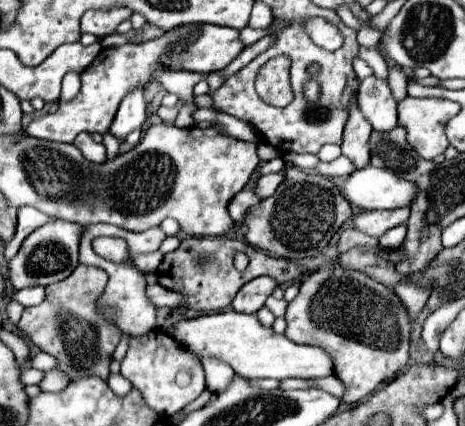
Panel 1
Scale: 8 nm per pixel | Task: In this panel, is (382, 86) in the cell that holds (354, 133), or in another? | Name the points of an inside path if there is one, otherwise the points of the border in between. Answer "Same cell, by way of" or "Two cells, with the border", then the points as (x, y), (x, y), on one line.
Two cells, with the border (355, 96), (357, 98), (359, 111), (362, 111), (363, 117), (367, 119), (367, 121), (371, 124), (371, 127), (374, 130)

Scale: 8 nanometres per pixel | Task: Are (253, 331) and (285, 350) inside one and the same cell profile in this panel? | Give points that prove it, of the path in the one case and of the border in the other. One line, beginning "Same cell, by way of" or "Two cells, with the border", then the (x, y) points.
Same cell, by way of (267, 349)

